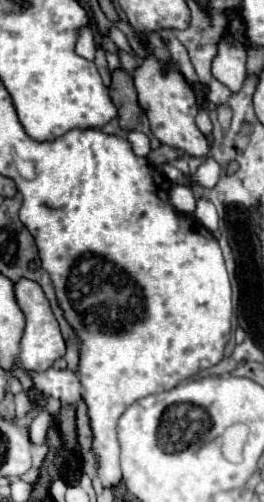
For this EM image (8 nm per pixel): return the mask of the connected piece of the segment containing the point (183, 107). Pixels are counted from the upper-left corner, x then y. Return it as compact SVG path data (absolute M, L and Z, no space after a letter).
M153 55L147 57L141 67L135 71L135 89L139 93L139 105L145 111L153 135L169 147L175 147L183 151L189 157L205 157L209 153L209 143L205 135L199 131L195 125L197 117L197 101L191 85L183 79L181 73L163 73L161 61L155 59Z

